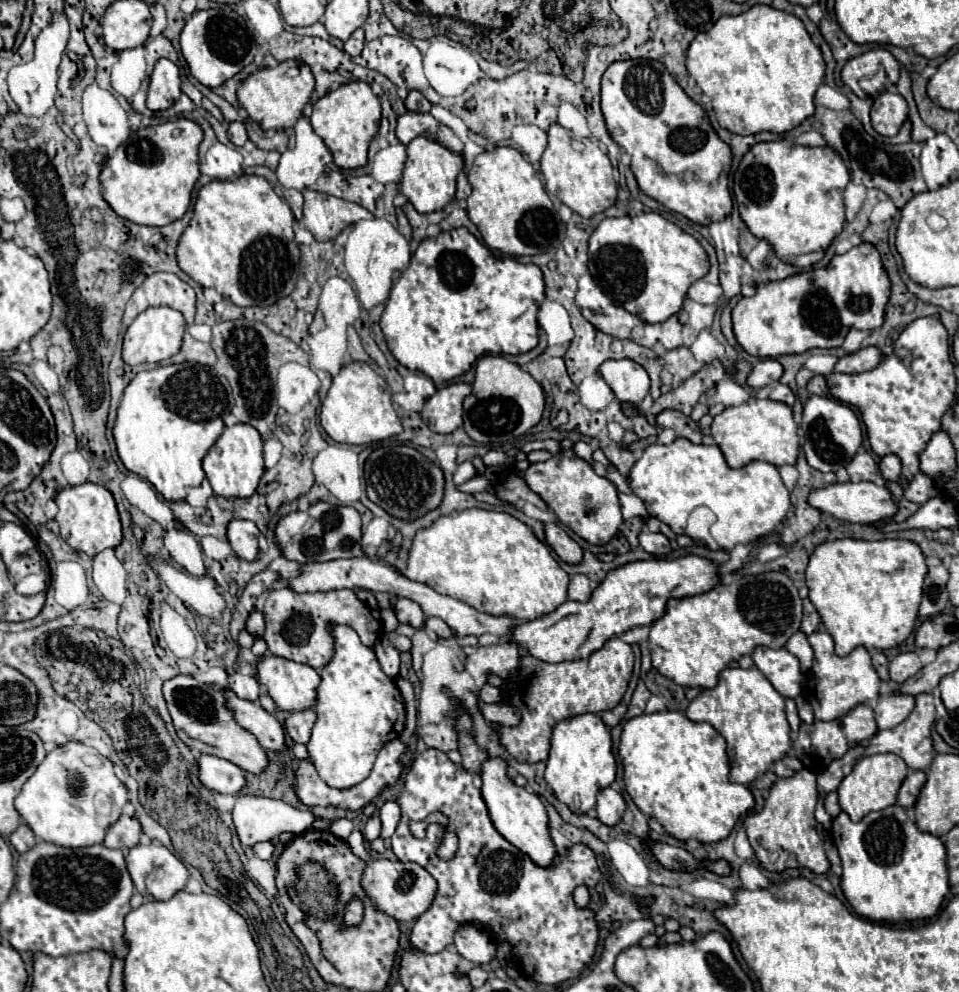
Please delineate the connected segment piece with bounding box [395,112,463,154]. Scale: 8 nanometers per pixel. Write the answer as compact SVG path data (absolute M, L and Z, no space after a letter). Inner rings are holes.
M405 112L397 118L395 126L397 138L403 144L409 144L415 136L423 136L429 140L439 142L441 146L449 148L455 154L463 154L463 142L453 134L451 128L437 122L431 114L419 114L419 112Z

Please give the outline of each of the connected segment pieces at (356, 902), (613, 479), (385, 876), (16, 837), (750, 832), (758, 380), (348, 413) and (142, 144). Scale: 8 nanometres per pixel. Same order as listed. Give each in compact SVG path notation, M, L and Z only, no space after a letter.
M353 896L347 904L345 904L345 914L343 914L343 926L351 928L351 926L359 926L363 920L363 902Z
M613 466L607 468L607 480L617 488L619 494L631 494L631 490L629 490L629 486L627 486L627 480L625 480Z
M391 860L367 862L361 884L367 890L369 898L375 902L375 906L399 922L415 920L423 912L427 912L437 892L437 880L423 866L415 862L399 862L399 860L397 862L391 862Z
M21 824L11 836L9 836L9 840L11 840L11 844L13 844L13 848L17 850L17 852L27 852L29 848L33 848L33 844L37 844L37 836L33 834L33 830L27 826L27 824Z
M807 768L789 778L777 778L769 790L765 806L757 814L749 814L743 822L747 838L755 850L757 860L771 872L783 872L789 868L809 868L817 874L829 870L829 860L823 850L823 842L817 836L817 820L813 816L817 804L815 774Z
M767 358L753 366L753 370L747 378L747 384L751 388L763 388L763 386L777 382L781 376L783 376L783 366L775 358Z
M351 362L333 378L327 398L321 406L321 426L341 444L371 444L401 432L401 420L393 408L387 382L365 362Z
M187 118L131 132L127 142L111 154L101 172L103 196L109 206L121 218L143 226L165 226L179 220L187 212L191 190L199 180L197 150L201 140L203 130Z

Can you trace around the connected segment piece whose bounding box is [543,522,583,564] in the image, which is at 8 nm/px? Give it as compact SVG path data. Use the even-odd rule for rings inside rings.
M545 522L545 542L553 548L553 552L567 564L579 564L583 560L581 546L557 524L557 522Z

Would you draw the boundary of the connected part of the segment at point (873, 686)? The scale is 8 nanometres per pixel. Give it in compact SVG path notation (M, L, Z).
M813 632L809 636L809 644L815 652L815 658L813 658L813 666L807 674L805 698L813 708L815 720L825 720L825 722L837 720L837 718L845 716L845 712L849 712L851 708L877 700L881 680L871 664L869 652L863 646L857 646L851 654L841 658L833 652L833 638L827 632Z

